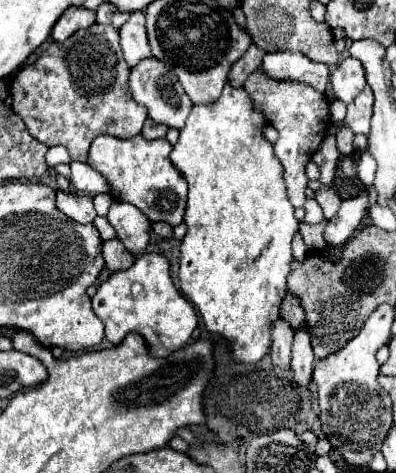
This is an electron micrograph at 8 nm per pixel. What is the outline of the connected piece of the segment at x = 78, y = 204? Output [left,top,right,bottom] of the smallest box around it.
[56,190,96,224]

